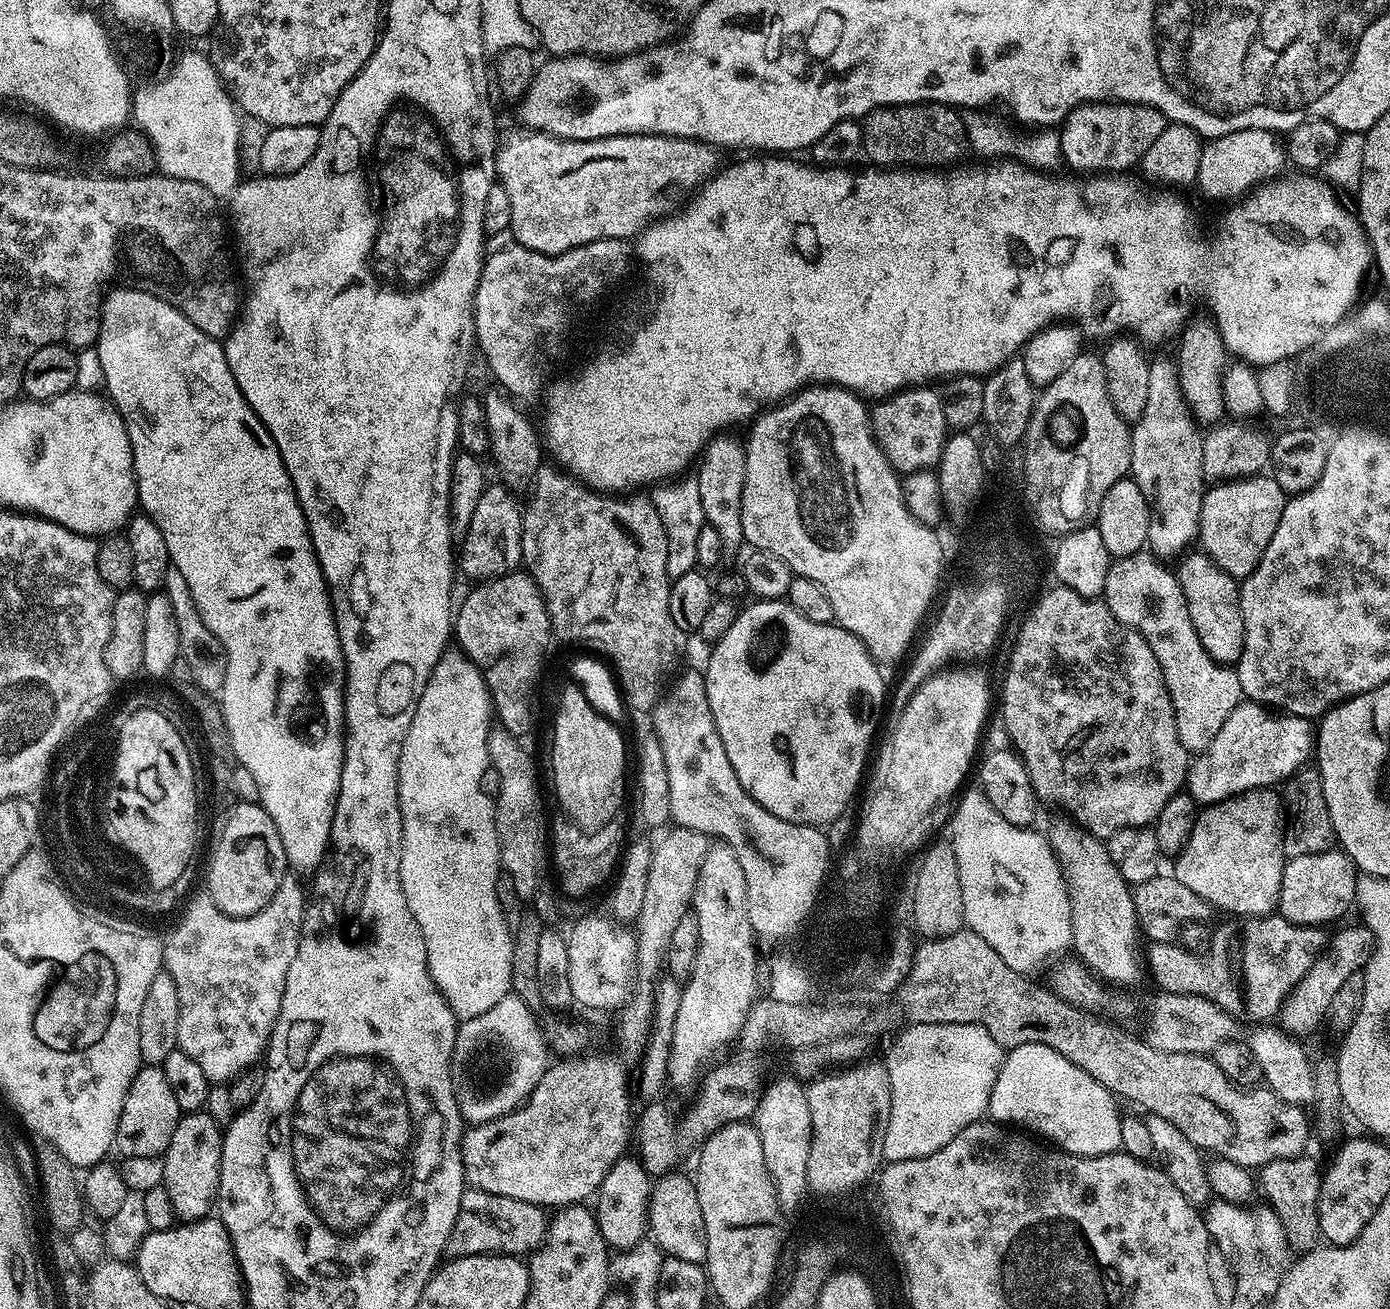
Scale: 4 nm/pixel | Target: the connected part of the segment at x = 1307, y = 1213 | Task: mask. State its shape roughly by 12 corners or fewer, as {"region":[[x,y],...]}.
{"region":[[1271,1160],[1258,1188],[1293,1253],[1321,1243],[1321,1165]]}

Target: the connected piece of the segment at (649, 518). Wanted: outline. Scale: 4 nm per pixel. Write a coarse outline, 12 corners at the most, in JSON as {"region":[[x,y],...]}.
{"region":[[541,463],[523,567],[651,713],[689,640],[647,495]]}

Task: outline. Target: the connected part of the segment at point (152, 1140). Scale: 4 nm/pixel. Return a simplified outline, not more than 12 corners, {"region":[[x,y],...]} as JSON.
{"region":[[163,1067],[126,1090],[115,1151],[163,1157],[181,1115]]}

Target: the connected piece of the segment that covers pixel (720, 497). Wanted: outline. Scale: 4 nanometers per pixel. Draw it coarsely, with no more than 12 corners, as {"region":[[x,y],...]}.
{"region":[[717,434],[694,472],[706,523],[745,543],[745,445]]}

